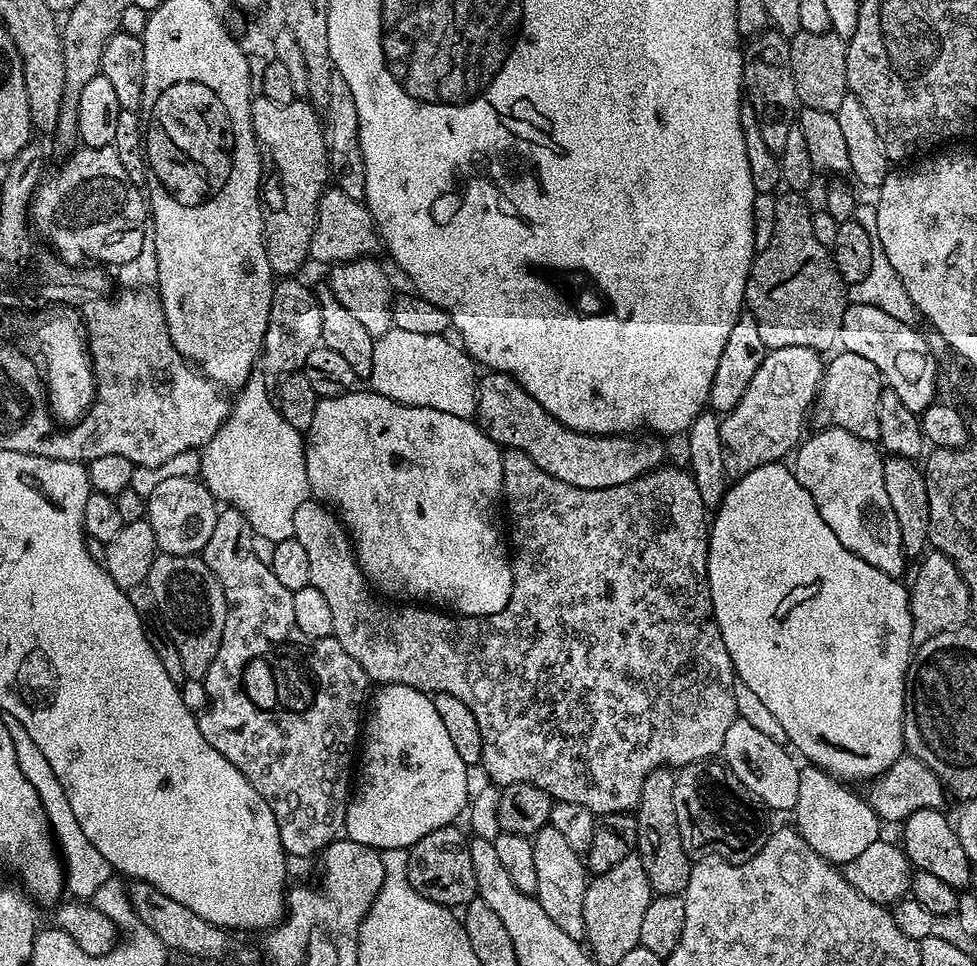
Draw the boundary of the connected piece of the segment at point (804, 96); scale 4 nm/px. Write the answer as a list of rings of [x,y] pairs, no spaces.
[[[799,31],[788,40],[790,50],[790,70],[796,87],[796,99],[805,108],[836,112],[842,98],[849,95],[846,78],[846,40],[835,32],[810,34]]]

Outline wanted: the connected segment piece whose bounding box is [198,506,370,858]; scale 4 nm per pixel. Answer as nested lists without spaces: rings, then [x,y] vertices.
[[[228,506],[217,511],[214,531],[210,533],[210,542],[206,542],[202,558],[206,562],[206,566],[210,566],[210,570],[216,575],[226,594],[228,613],[218,654],[215,655],[203,679],[208,695],[208,706],[199,713],[198,723],[202,730],[202,738],[206,738],[206,742],[210,742],[210,746],[214,746],[214,750],[218,750],[218,754],[222,754],[222,758],[229,760],[248,779],[250,786],[254,786],[254,790],[258,790],[258,794],[266,802],[266,806],[270,806],[270,810],[274,814],[274,822],[278,822],[278,834],[285,853],[289,857],[311,858],[312,855],[315,857],[317,854],[323,853],[324,849],[344,830],[350,789],[354,784],[354,757],[357,755],[358,741],[362,736],[362,709],[366,704],[366,693],[369,691],[370,681],[362,670],[362,666],[358,666],[358,662],[354,662],[354,658],[350,658],[350,654],[346,654],[346,650],[342,650],[342,646],[335,636],[306,638],[306,634],[302,634],[302,630],[298,630],[298,626],[294,622],[293,592],[286,590],[286,586],[282,586],[282,582],[278,582],[278,578],[274,578],[269,561],[265,557],[263,560],[256,553],[256,543],[258,540],[252,531],[250,522],[238,509]]]

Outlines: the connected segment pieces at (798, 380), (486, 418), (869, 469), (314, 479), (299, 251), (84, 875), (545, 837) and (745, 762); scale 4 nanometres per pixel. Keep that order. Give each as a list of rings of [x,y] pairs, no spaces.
[[[806,346],[773,348],[765,355],[738,406],[720,421],[722,462],[727,476],[739,478],[758,470],[758,466],[783,461],[784,455],[801,443],[804,423],[809,423],[820,379],[824,377],[824,365],[821,353]]]
[[[488,370],[479,377],[474,420],[501,449],[522,450],[550,478],[586,490],[622,486],[665,463],[663,439],[652,434],[645,435],[645,440],[635,440],[637,437],[632,434],[595,436],[562,426],[558,418],[542,410],[522,385],[505,372]]]
[[[822,428],[813,433],[795,449],[794,471],[798,482],[810,490],[822,522],[862,562],[870,562],[870,566],[888,576],[903,577],[906,557],[902,530],[898,530],[898,518],[886,494],[886,481],[882,478],[885,457],[881,449],[871,440],[850,434],[846,428]]]
[[[349,390],[341,396],[325,396],[316,401],[314,422],[310,422],[304,445],[306,475],[309,478],[311,495],[338,513],[340,523],[348,530],[356,561],[364,575],[385,597],[389,597],[391,592],[400,592],[397,601],[420,602],[422,597],[432,596],[429,605],[452,614],[498,614],[506,606],[506,602],[510,602],[512,562],[509,549],[506,544],[504,549],[504,544],[500,541],[500,528],[496,525],[496,504],[498,508],[498,501],[501,499],[501,495],[496,493],[496,484],[468,484],[464,476],[456,476],[456,452],[444,452],[444,448],[440,448],[440,436],[444,436],[444,432],[440,432],[440,424],[432,424],[432,420],[416,420],[416,412],[412,412],[414,406],[399,404],[371,390],[356,391]]]
[[[262,94],[252,97],[252,125],[256,131],[256,140],[260,143],[260,151],[266,173],[262,181],[262,203],[264,206],[264,245],[268,251],[268,261],[277,277],[295,277],[304,263],[309,263],[310,238],[314,234],[318,202],[324,189],[329,187],[328,141],[322,116],[307,99],[297,98],[288,104],[270,102]]]
[[[46,766],[46,776],[40,776],[40,782],[38,786],[34,786],[34,790],[38,790],[38,798],[46,810],[46,818],[52,827],[55,843],[62,853],[62,863],[66,869],[67,895],[72,898],[90,898],[98,890],[98,886],[113,879],[112,864],[106,862],[106,858],[102,858],[98,846],[94,846],[94,842],[86,838],[82,826],[78,826],[78,818],[74,818],[74,810],[70,807],[70,798],[66,798],[66,790],[62,790],[62,782],[58,782],[50,766]]]
[[[551,826],[538,830],[536,835],[531,837],[531,842],[534,850],[534,870],[538,874],[536,901],[565,934],[570,934],[570,938],[575,940],[583,941],[582,898],[586,894],[590,876],[581,853],[576,852],[574,846],[566,842],[562,833]]]
[[[737,718],[730,730],[726,730],[723,763],[765,809],[791,813],[796,807],[800,768],[792,761],[791,755],[793,753],[785,745],[766,738],[766,734],[754,730],[754,726],[750,726],[750,722],[745,720]]]

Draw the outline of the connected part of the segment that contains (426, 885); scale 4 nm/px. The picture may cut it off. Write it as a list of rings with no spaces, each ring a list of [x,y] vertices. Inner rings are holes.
[[[447,824],[422,838],[408,849],[408,877],[414,890],[430,902],[438,902],[444,908],[455,909],[465,906],[476,898],[476,883],[474,882],[474,862],[470,862],[470,843],[465,829],[456,824]]]

